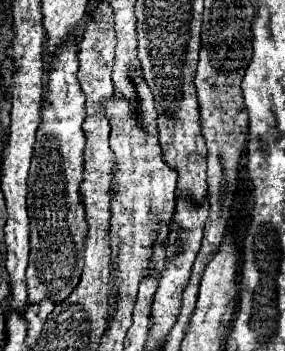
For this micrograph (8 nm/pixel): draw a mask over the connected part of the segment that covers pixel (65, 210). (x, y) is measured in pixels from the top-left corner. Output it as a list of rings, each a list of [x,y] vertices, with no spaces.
[[[74,36],[66,42],[64,48],[56,54],[56,60],[50,66],[48,78],[48,96],[42,106],[42,122],[36,132],[34,156],[28,174],[28,216],[30,216],[30,256],[26,268],[26,286],[28,286],[28,302],[36,304],[44,298],[52,298],[54,304],[62,302],[70,296],[70,292],[78,286],[84,266],[84,236],[88,232],[88,224],[84,218],[84,204],[78,192],[78,184],[82,182],[82,152],[84,152],[84,132],[82,122],[86,118],[84,112],[84,92],[78,84],[78,54]]]

